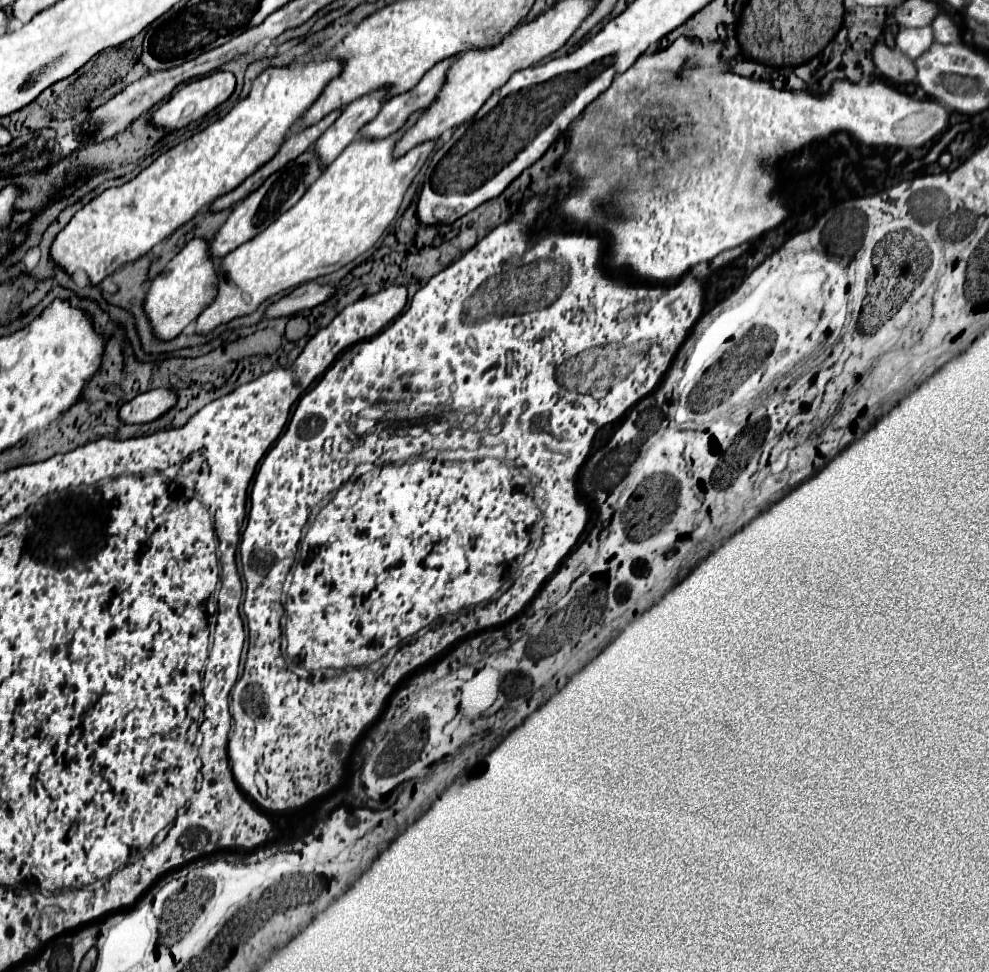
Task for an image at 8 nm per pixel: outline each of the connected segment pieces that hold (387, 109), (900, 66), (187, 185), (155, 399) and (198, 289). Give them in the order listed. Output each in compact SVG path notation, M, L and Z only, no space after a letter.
M455 58L443 60L439 62L435 68L431 68L423 80L419 82L419 86L415 86L413 90L393 96L391 102L383 104L381 112L377 114L377 118L373 118L369 124L365 124L359 130L361 138L385 138L391 136L395 130L399 130L405 120L415 112L415 110L423 110L423 106L431 104L431 100L435 98L435 94L439 92L439 86L443 86L443 78L447 68L455 62Z
M883 42L873 48L873 60L877 66L877 74L891 80L895 86L915 80L915 62L907 58L907 54L887 48Z
M319 60L307 64L293 62L287 68L267 68L261 72L249 96L227 116L161 154L135 180L105 190L79 210L51 244L49 254L55 266L69 276L75 270L83 270L89 284L97 286L115 270L145 256L153 246L187 224L201 208L207 208L217 196L235 190L249 174L271 160L289 128L319 98L319 92L339 70L341 62Z
M167 388L149 390L145 394L139 394L131 402L127 402L119 416L127 424L147 424L157 420L163 412L169 412L177 404L177 392Z
M195 238L151 280L143 300L143 310L157 340L167 342L179 336L185 326L199 316L199 310L203 310L207 302L211 302L211 298L215 296L217 282L215 266L217 260L209 256L209 242Z

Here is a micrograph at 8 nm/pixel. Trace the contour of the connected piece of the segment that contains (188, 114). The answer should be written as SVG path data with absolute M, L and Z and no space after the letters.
M223 70L211 72L203 78L197 78L197 80L191 80L189 84L185 84L177 94L173 94L165 104L161 104L152 113L151 122L166 133L185 128L189 122L203 118L205 114L215 110L219 104L223 104L233 94L233 90L235 90L235 76L231 72L223 72Z

